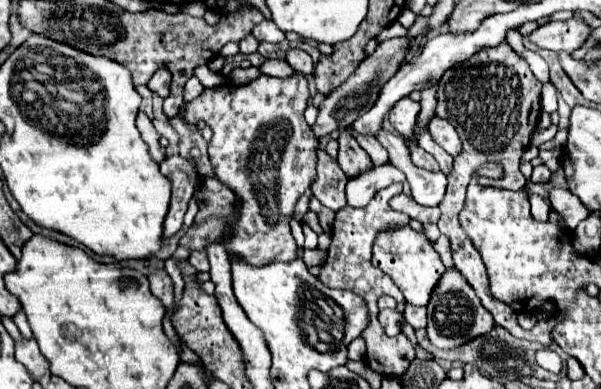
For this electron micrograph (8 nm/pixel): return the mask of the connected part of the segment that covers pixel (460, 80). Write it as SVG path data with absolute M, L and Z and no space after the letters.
M501 44L497 48L487 48L481 50L479 54L471 56L471 60L453 66L447 70L437 86L437 110L435 114L439 118L449 120L455 124L455 130L463 142L461 154L453 162L453 170L447 176L449 186L445 200L439 204L441 208L441 218L439 218L439 230L445 234L451 242L451 252L453 252L453 262L455 268L463 274L463 278L471 284L475 294L479 296L481 304L485 306L487 312L491 312L495 324L503 326L509 330L515 338L531 340L531 342L541 342L549 346L553 342L551 330L555 328L557 320L541 320L535 324L533 330L523 330L517 324L517 314L503 302L497 302L491 298L489 292L489 282L487 282L487 272L481 262L479 252L475 250L471 238L463 232L459 226L459 212L465 202L465 190L467 184L473 176L473 172L485 164L485 162L501 162L505 168L505 178L503 180L489 180L489 178L479 178L481 186L495 186L495 188L505 188L505 190L521 190L527 184L527 178L519 170L521 156L525 148L529 146L531 134L537 128L539 114L541 114L541 82L533 76L529 64L519 58L509 44Z

